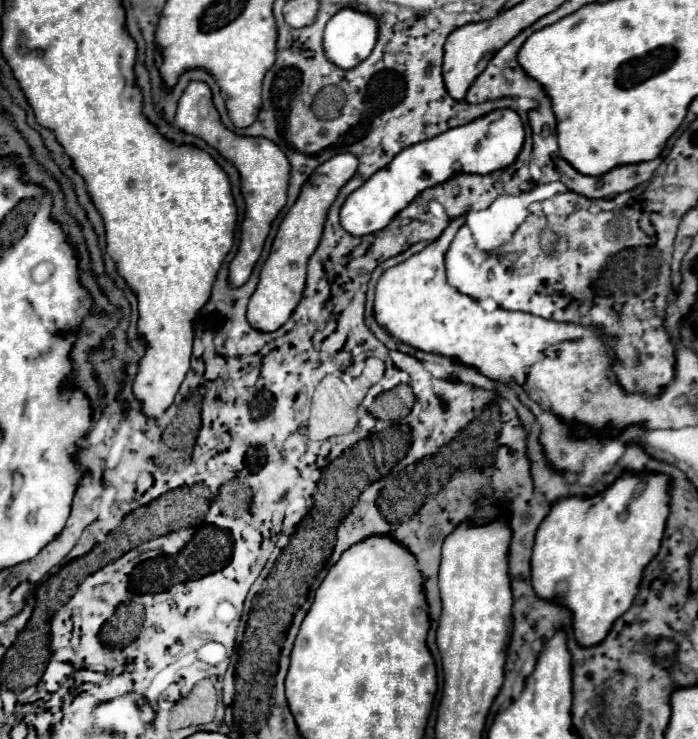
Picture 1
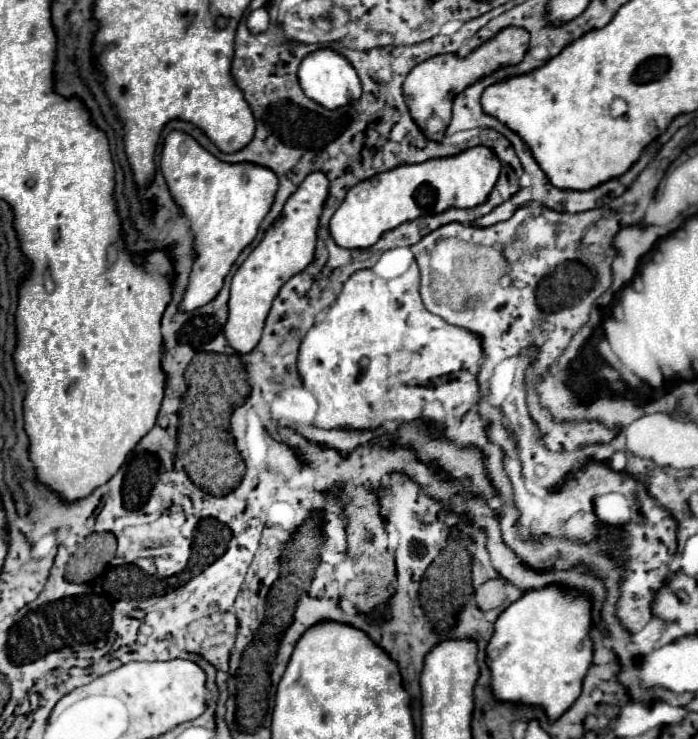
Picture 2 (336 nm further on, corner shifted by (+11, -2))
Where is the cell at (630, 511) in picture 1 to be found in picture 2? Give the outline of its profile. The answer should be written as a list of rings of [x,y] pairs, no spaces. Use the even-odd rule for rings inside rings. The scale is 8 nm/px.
[[[557,585],[527,591],[519,601],[511,603],[497,617],[493,637],[485,649],[493,697],[501,703],[541,707],[551,723],[557,721],[555,717],[561,717],[581,695],[581,683],[591,665],[589,609],[587,597]]]

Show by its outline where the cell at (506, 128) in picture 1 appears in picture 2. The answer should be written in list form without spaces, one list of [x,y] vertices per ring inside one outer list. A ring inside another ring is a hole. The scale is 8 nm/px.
[[[471,147],[453,157],[429,159],[417,165],[399,165],[379,173],[349,189],[345,201],[331,217],[331,237],[343,249],[367,249],[375,245],[385,231],[395,229],[405,221],[437,215],[451,207],[473,209],[483,205],[497,183],[499,169],[501,163],[491,149]]]

